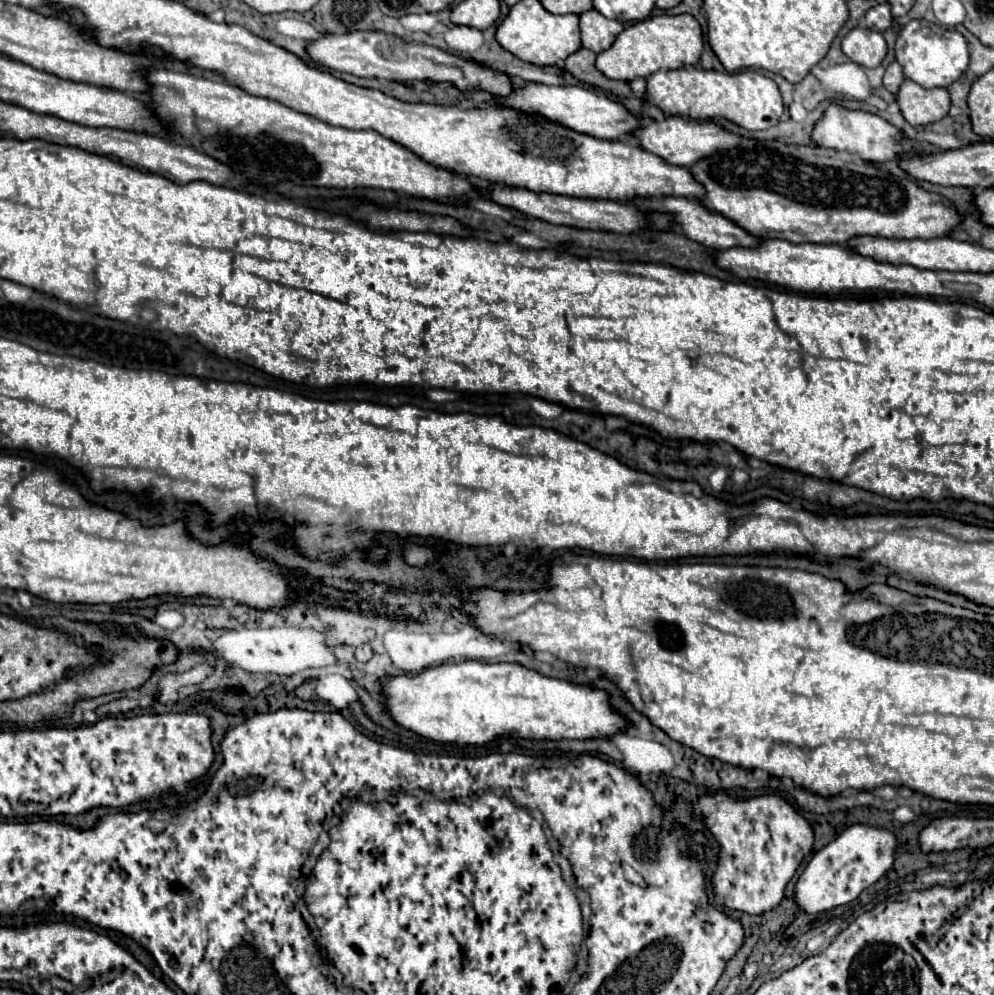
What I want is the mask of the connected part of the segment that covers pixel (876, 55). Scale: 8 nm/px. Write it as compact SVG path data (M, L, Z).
M854 27L842 39L842 51L862 67L878 67L886 55L886 41L878 31Z

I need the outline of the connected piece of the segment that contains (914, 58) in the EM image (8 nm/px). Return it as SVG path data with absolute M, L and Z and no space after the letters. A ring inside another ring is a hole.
M924 19L906 23L896 39L896 61L902 65L904 75L922 87L948 87L968 67L968 43L958 31L938 27Z

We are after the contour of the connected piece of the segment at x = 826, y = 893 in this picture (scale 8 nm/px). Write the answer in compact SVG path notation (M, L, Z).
M852 825L808 861L794 885L794 903L808 915L850 903L892 867L894 853L896 837L890 831L868 825Z

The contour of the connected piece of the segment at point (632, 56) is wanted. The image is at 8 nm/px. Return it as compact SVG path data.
M658 15L628 25L610 49L598 53L596 67L608 79L634 81L644 79L660 69L680 69L698 63L702 53L702 29L692 15Z

